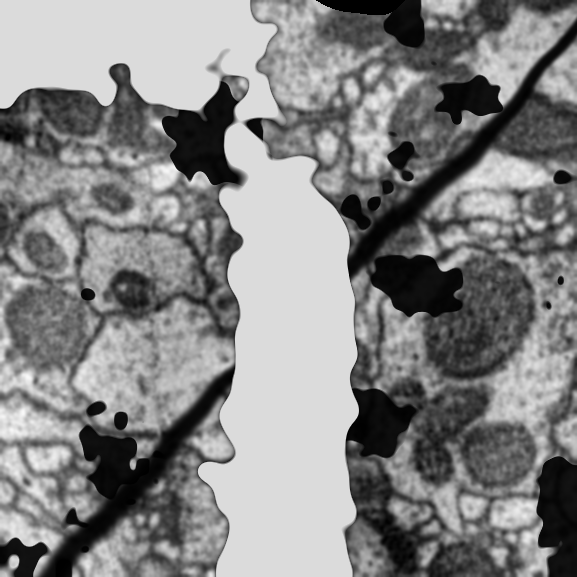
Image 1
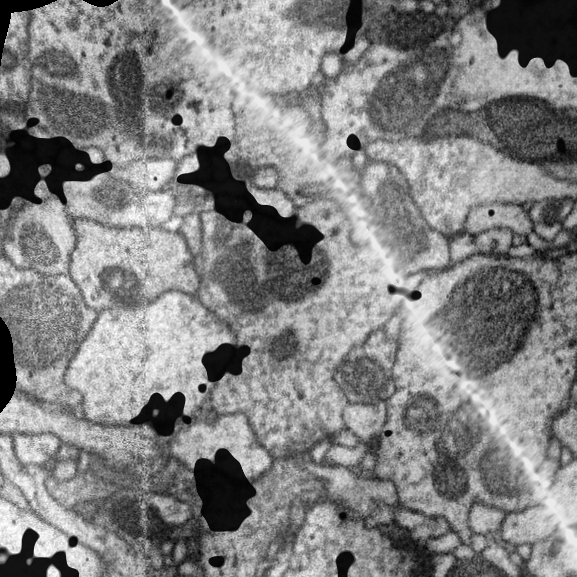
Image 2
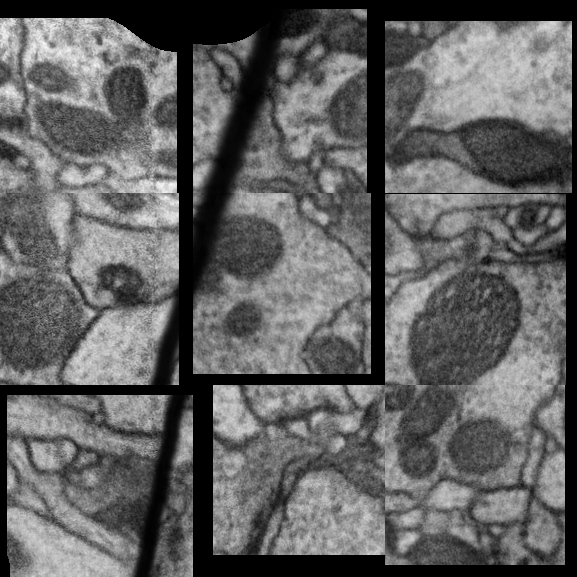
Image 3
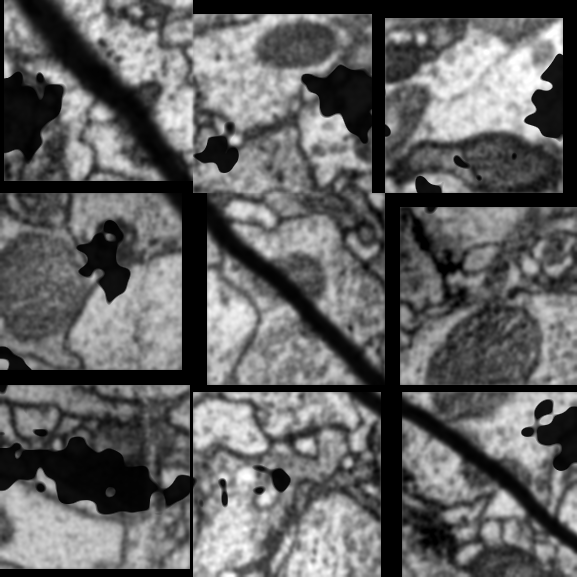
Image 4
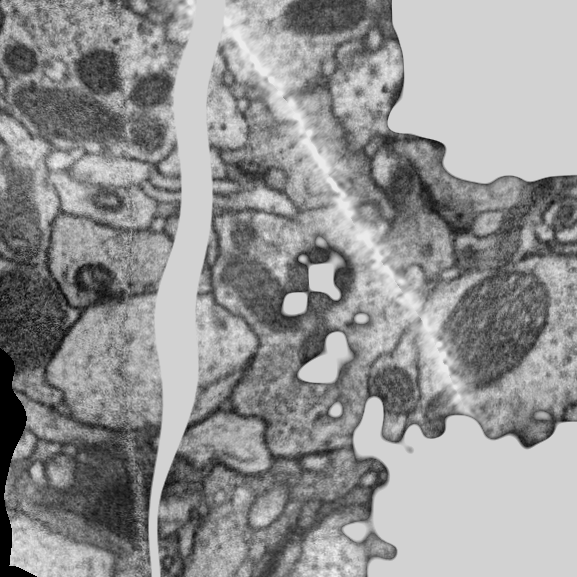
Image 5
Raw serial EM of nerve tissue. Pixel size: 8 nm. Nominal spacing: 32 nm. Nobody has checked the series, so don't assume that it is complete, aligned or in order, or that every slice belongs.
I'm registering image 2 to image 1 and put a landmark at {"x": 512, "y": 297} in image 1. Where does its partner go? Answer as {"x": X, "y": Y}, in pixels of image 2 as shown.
{"x": 520, "y": 301}

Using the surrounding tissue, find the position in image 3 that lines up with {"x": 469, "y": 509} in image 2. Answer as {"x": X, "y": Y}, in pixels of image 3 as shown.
{"x": 436, "y": 486}

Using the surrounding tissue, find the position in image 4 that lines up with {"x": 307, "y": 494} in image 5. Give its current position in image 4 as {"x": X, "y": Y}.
{"x": 299, "y": 476}

